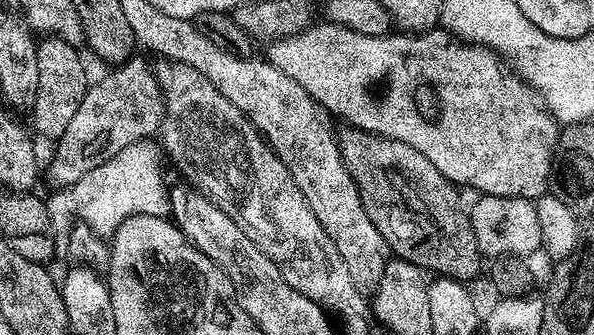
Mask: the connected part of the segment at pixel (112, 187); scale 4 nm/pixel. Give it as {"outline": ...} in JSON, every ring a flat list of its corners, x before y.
{"outline":[[150,142,134,143,125,148,117,157,97,165,81,181,77,181,66,192,71,207,63,203,59,195,46,200,47,212,51,218,51,233,56,237,65,237,71,231,73,216,88,223,96,233,104,237,114,236,115,231,131,215,168,214,168,186,163,185,163,177,157,167,155,151]]}

